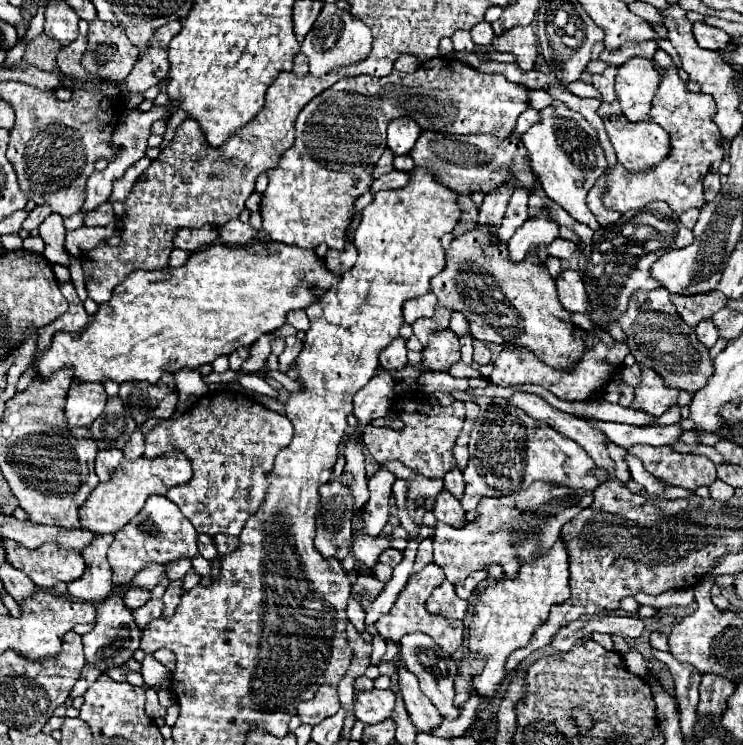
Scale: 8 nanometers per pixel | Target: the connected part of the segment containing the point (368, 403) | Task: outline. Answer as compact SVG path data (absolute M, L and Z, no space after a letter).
M381 370L377 376L369 380L365 388L357 392L353 400L353 414L359 418L359 432L363 432L363 426L369 424L373 418L385 416L385 412L393 404L393 386L395 380L389 376L387 370Z

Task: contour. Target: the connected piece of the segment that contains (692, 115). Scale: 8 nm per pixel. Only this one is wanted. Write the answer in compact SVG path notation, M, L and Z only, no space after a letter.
M667 68L667 76L661 80L661 86L657 88L657 94L653 98L651 116L653 122L669 132L673 148L671 154L645 174L627 172L621 164L617 164L609 172L609 182L603 198L605 206L611 210L627 212L631 208L643 208L653 200L663 200L679 214L689 208L703 208L703 176L709 172L709 166L723 160L725 154L719 128L713 122L715 100L707 94L689 92L685 88L685 82L677 76L677 70Z

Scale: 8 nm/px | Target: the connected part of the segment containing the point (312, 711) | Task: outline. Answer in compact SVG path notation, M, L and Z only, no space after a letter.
M321 686L311 700L301 702L297 708L305 710L305 712L299 712L301 720L313 724L313 722L317 722L317 720L313 720L313 716L315 718L319 716L317 710L329 710L329 712L325 712L325 716L331 716L331 714L337 714L341 704L339 704L339 698L337 698L337 690L333 686Z

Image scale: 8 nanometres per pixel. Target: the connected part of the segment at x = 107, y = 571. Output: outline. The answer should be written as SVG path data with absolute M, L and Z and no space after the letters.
M101 534L87 546L81 556L85 558L85 574L69 584L69 596L75 600L99 604L113 594L111 566L107 564L107 548L113 542L113 534Z

